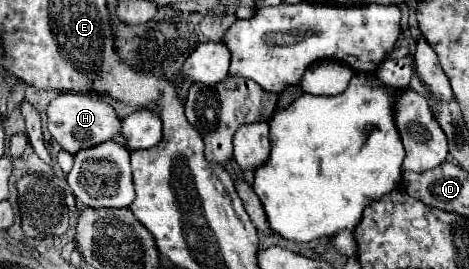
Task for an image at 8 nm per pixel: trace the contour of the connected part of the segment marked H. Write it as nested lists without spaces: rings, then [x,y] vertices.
[[[61,94],[49,102],[47,116],[53,140],[57,140],[59,146],[69,154],[83,148],[93,148],[95,144],[103,144],[103,140],[113,140],[121,134],[121,118],[117,116],[115,108],[91,94]]]

